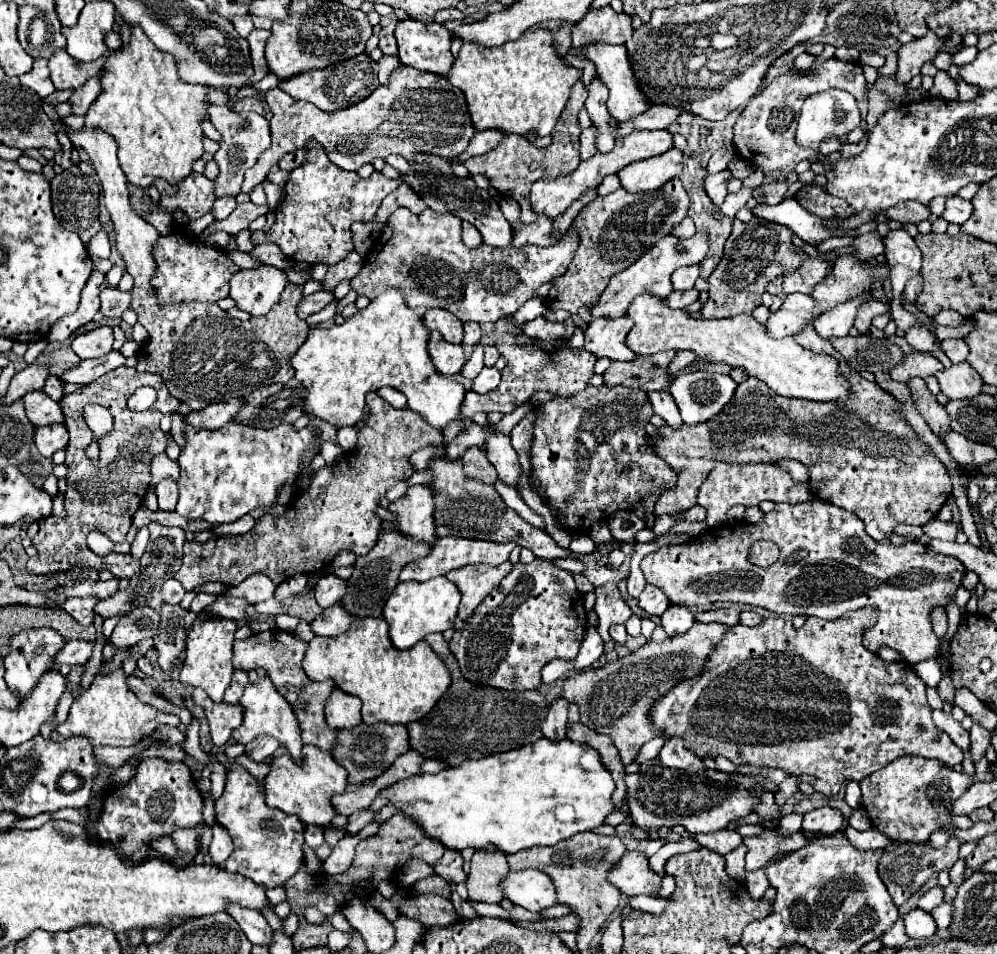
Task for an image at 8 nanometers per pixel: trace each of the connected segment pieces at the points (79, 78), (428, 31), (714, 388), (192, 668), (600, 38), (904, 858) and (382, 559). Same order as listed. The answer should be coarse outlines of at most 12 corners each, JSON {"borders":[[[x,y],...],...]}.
{"borders":[[[65,48],[49,58],[55,88],[79,88],[115,52],[75,62]],[[403,20],[395,38],[403,64],[451,72],[453,38],[443,24]],[[679,374],[669,394],[685,424],[717,416],[735,396],[731,376]],[[207,616],[187,634],[183,684],[221,702],[237,620]],[[595,8],[573,26],[573,48],[625,44],[629,14]],[[959,842],[943,848],[891,844],[879,876],[901,906],[931,874],[959,860]],[[397,528],[353,564],[343,606],[357,618],[383,606],[411,560],[433,544]]]}

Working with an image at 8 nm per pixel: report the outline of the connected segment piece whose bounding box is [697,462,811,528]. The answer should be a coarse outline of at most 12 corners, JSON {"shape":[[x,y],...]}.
{"shape":[[719,462],[697,502],[711,528],[731,506],[811,500],[775,464]]}

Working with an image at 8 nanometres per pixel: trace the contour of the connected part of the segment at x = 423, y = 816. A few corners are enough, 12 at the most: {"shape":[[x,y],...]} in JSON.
{"shape":[[569,738],[393,784],[447,848],[603,826],[613,776]]}

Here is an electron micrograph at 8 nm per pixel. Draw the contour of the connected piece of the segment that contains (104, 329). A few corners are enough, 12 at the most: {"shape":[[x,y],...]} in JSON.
{"shape":[[97,326],[77,334],[73,352],[97,358],[111,350],[111,326]]}

